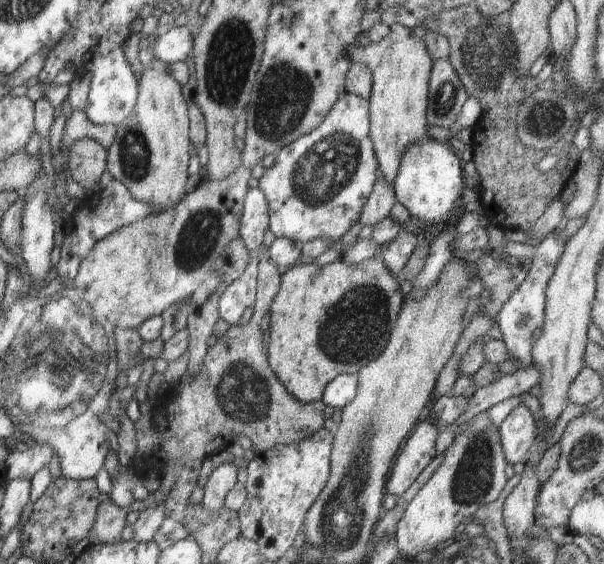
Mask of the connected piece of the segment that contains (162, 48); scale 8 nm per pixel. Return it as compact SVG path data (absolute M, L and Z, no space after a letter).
M183 26L172 27L154 40L152 53L156 59L167 64L187 61L192 53L191 31Z

